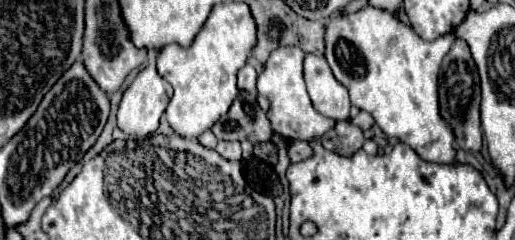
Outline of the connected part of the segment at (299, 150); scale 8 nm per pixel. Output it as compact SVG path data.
M291 141L287 155L289 155L291 163L299 163L311 155L311 147L307 141Z

